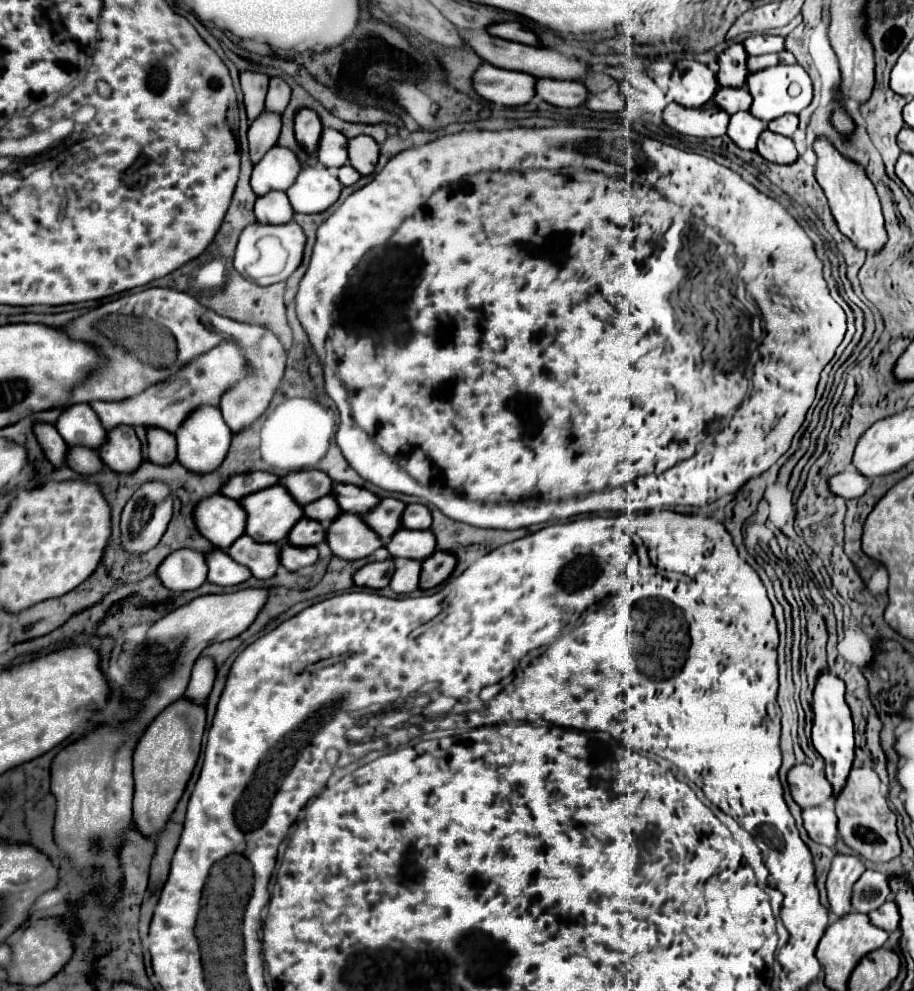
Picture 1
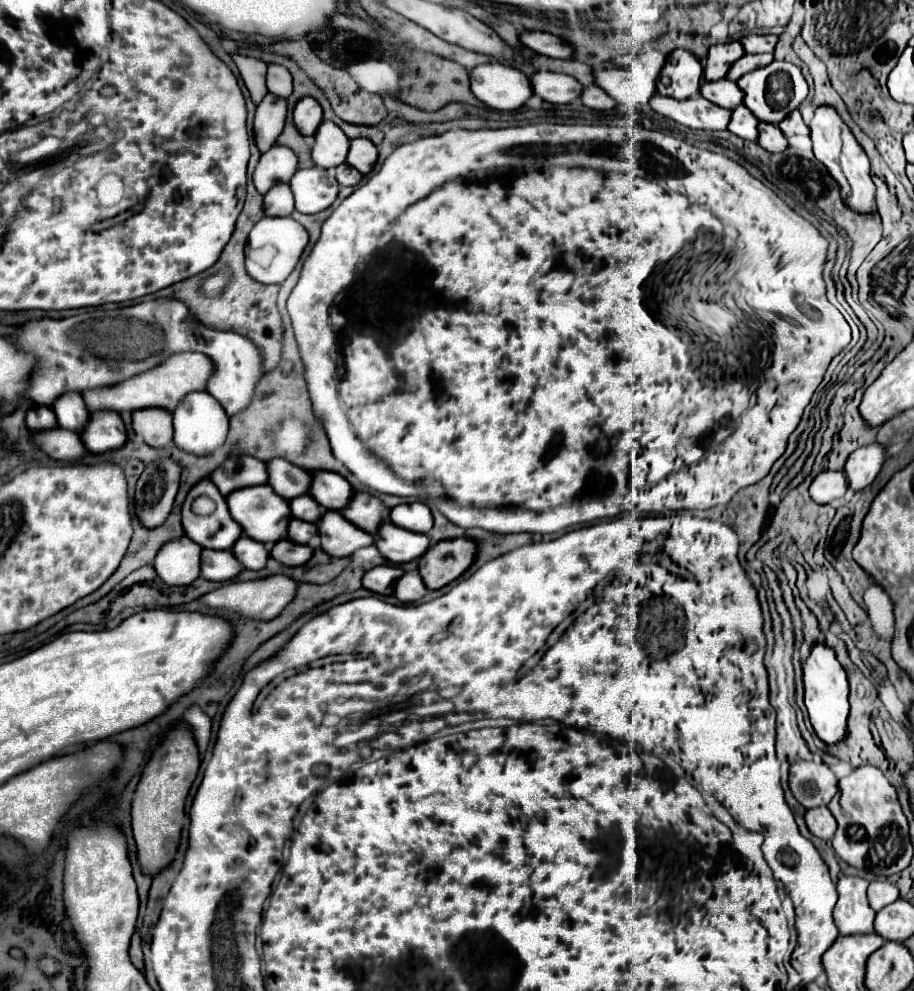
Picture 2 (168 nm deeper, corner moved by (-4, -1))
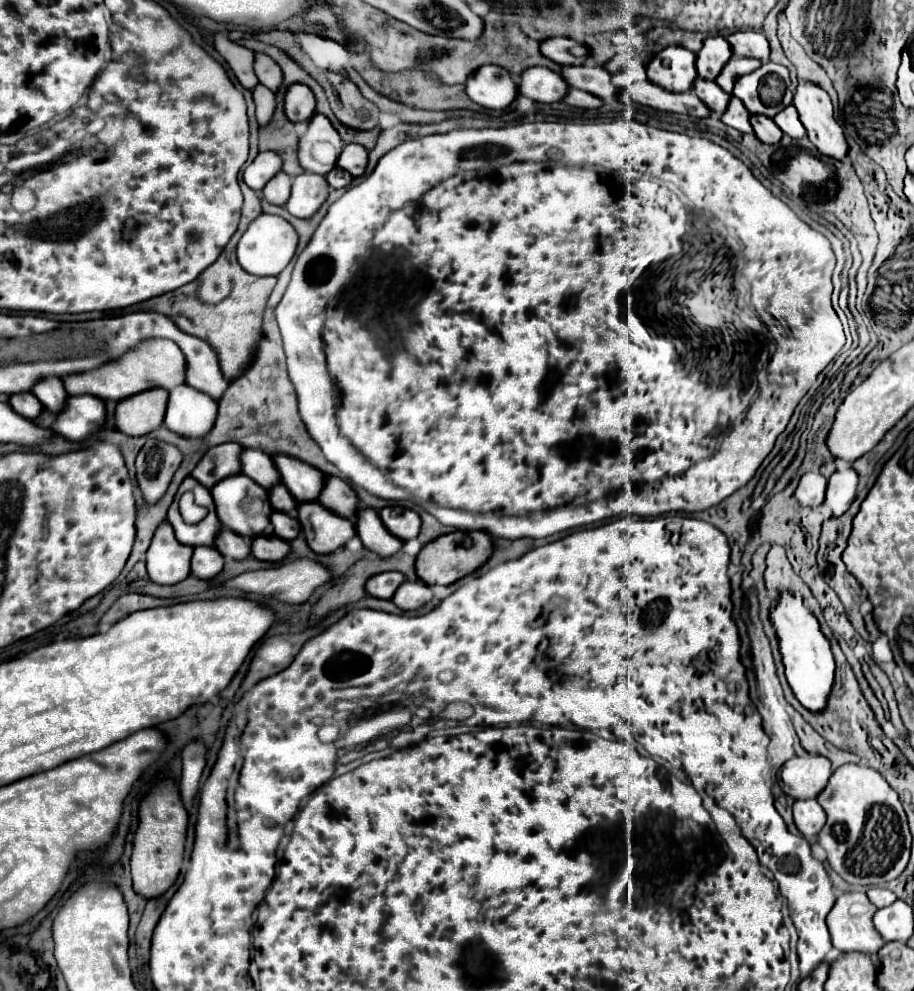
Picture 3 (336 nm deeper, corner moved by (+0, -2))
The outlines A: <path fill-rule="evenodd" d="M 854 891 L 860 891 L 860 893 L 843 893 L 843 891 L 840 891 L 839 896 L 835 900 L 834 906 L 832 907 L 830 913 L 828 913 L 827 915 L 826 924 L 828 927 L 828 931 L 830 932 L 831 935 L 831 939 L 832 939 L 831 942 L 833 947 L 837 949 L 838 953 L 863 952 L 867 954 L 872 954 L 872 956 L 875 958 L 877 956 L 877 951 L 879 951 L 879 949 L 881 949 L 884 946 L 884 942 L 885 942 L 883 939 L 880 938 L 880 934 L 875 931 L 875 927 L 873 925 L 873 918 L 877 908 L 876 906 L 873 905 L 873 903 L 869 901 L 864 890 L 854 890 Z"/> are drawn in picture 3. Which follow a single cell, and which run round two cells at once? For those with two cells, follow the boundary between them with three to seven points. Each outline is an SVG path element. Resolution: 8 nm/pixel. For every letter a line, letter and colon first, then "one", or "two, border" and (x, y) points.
A: one

